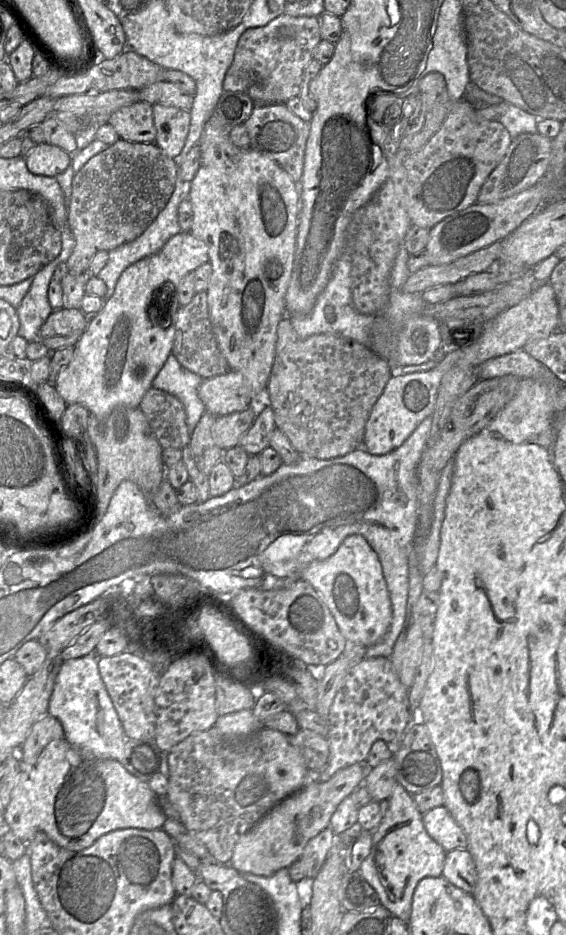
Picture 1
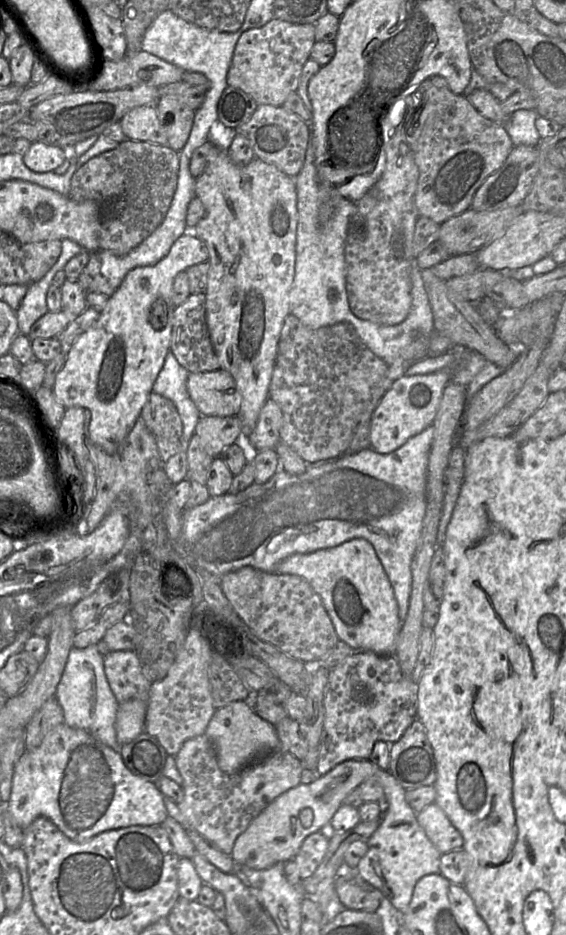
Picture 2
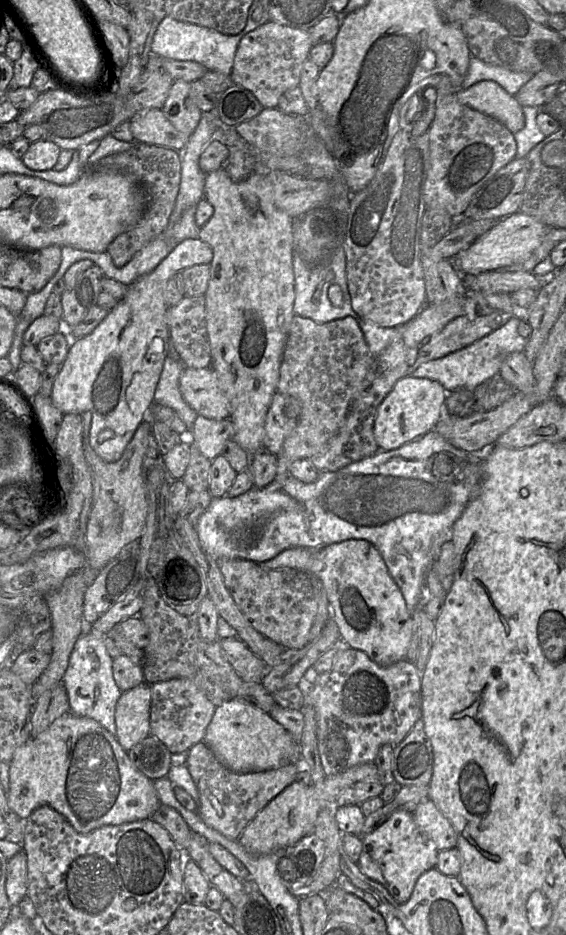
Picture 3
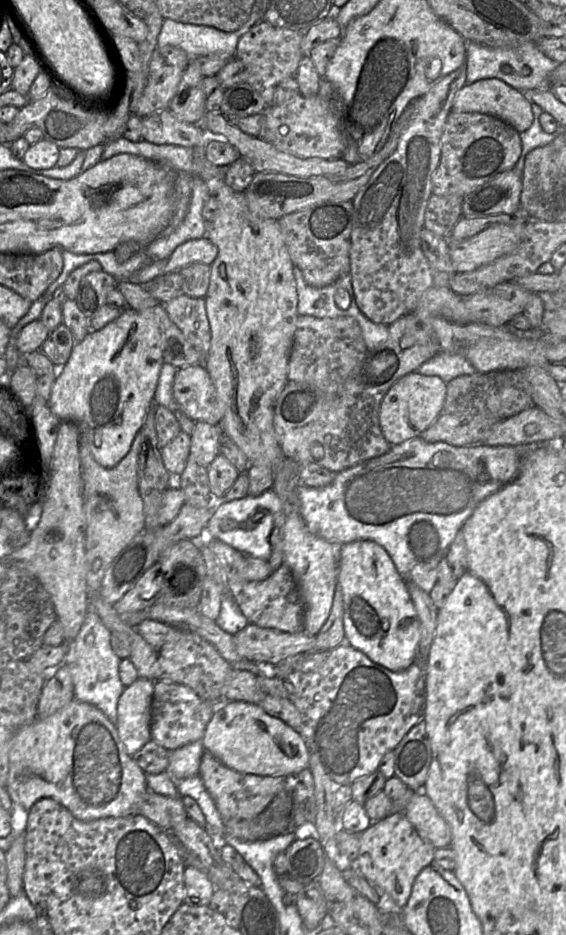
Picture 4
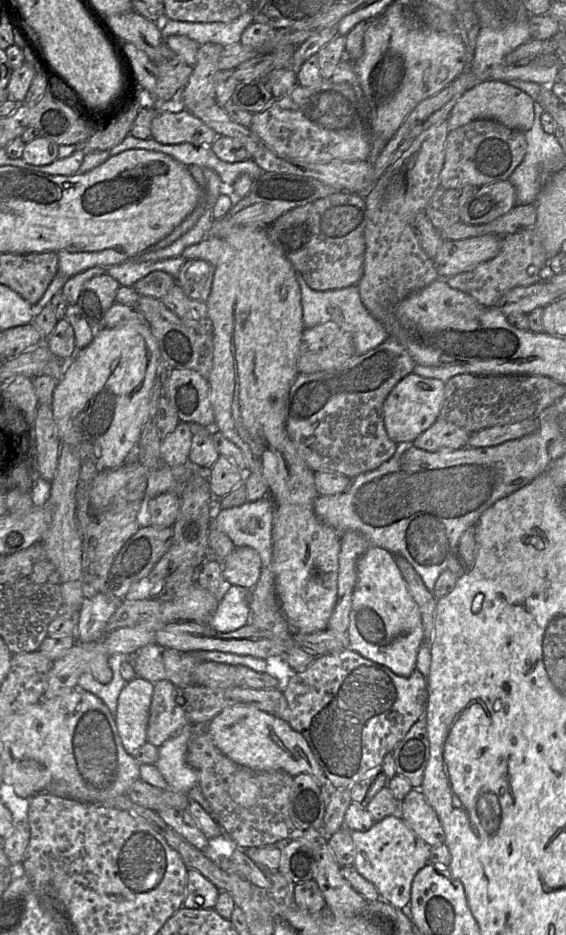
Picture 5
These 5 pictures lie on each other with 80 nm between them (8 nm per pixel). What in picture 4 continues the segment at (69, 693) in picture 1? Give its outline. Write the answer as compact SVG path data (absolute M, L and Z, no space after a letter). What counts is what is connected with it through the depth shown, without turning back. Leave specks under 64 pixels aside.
M90 608L75 640L67 644L69 657L65 662L69 664L72 674L74 699L95 706L116 726L117 704L125 686L118 672L121 659L113 652L110 638L111 632Z

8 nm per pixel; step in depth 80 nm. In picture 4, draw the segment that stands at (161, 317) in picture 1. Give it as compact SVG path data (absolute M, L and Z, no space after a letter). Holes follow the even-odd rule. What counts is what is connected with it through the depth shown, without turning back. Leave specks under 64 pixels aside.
M208 238L189 240L179 245L167 259L166 274L193 263L211 265L218 254L217 246ZM125 308L122 310L120 316L114 321L108 323L99 330L90 331L81 342L76 343L71 351L68 361L64 365L56 365L58 367L58 373L51 389L49 406L52 412L61 421L74 422L80 430L80 435L81 433L87 435L87 442L91 453L100 465L106 468L112 468L116 466L129 452L136 434L143 425L147 411L154 402L154 394L163 363L163 335L154 319L149 319L140 312L134 311L130 308Z

